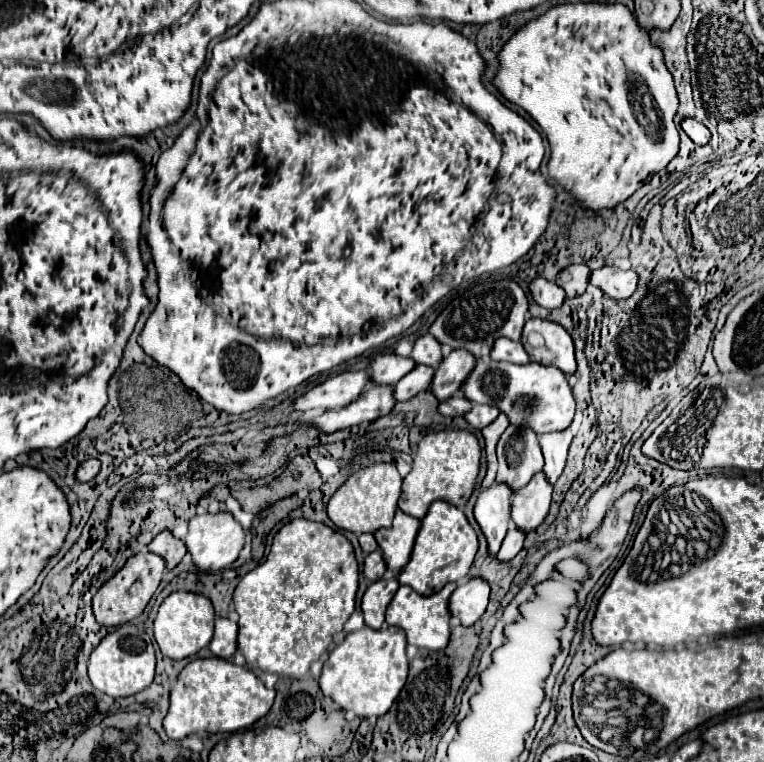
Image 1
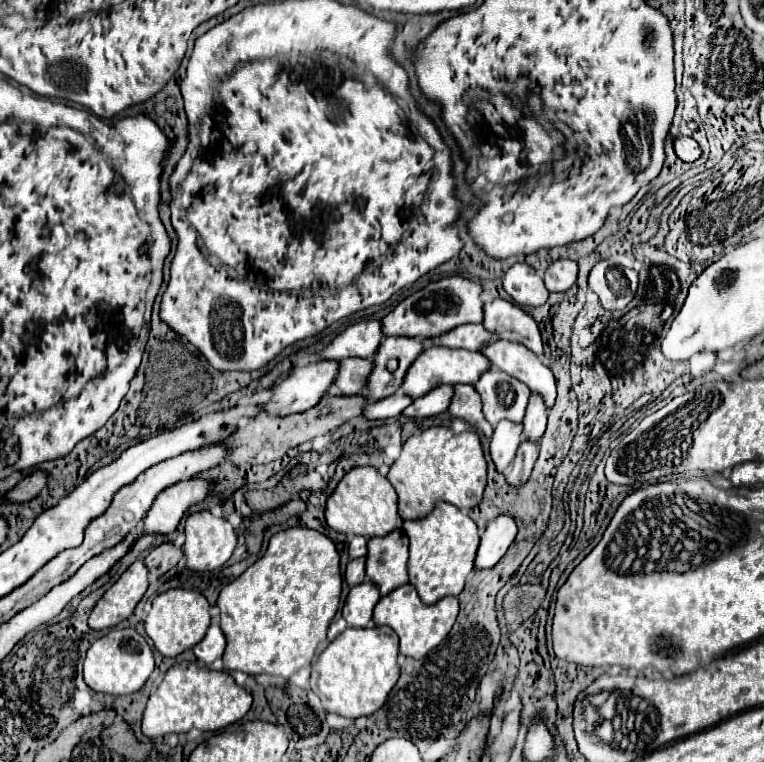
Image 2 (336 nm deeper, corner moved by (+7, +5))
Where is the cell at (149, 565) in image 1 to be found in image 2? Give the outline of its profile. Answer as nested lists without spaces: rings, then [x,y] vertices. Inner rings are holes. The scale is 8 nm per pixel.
[[[135,561],[97,601],[89,615],[89,627],[103,631],[125,621],[145,595],[147,585],[147,567],[143,561]]]

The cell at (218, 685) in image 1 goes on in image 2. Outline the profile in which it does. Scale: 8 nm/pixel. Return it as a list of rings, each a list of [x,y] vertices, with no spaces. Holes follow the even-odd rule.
[[[181,661],[165,673],[159,689],[149,695],[141,731],[147,737],[187,733],[191,727],[197,727],[199,731],[219,731],[245,717],[251,701],[251,695],[225,671],[213,671],[209,667],[197,667],[195,663]]]

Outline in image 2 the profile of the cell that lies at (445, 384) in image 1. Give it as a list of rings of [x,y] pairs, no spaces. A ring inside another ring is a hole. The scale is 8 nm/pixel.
[[[385,337],[373,357],[373,369],[367,377],[367,399],[377,401],[395,393],[415,357],[423,351],[423,341],[415,337]]]

